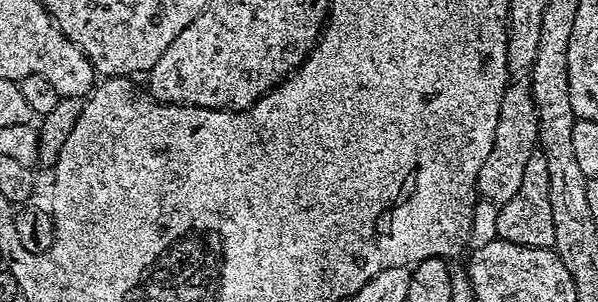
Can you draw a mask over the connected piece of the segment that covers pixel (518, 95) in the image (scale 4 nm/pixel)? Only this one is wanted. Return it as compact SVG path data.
M511 81L502 93L500 120L496 120L496 140L492 144L492 152L488 152L488 160L484 160L484 168L480 168L478 173L478 194L493 204L512 200L512 196L516 196L516 191L520 189L528 156L536 153L537 144L538 113L529 81Z

